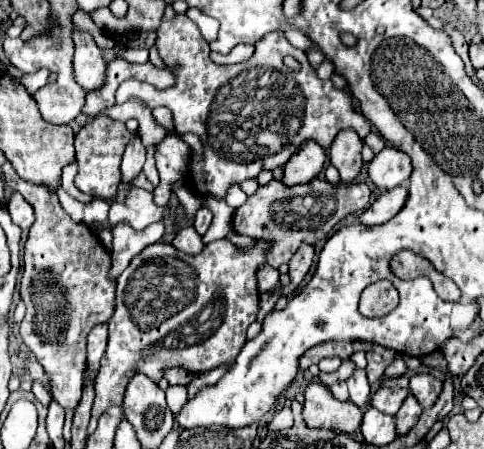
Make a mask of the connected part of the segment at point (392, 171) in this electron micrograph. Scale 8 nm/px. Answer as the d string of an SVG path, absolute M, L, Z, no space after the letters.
M385 145L369 163L369 179L379 189L393 189L405 183L411 175L411 159L407 153Z

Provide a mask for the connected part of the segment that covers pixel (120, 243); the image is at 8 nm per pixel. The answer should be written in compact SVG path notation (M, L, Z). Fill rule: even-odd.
M159 221L152 223L144 230L135 231L135 229L131 229L131 225L117 223L117 225L113 225L111 233L113 233L113 251L111 251L113 269L109 271L109 277L117 279L121 275L121 271L129 265L129 261L139 251L143 251L151 243L157 243L163 237L165 225Z

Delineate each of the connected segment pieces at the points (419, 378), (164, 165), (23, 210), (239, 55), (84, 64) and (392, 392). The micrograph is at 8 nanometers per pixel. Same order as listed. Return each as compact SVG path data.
M417 373L409 381L409 391L415 395L415 399L421 403L423 409L429 409L441 393L441 385L443 385L443 381L437 375Z
M167 133L161 143L155 145L155 161L161 183L153 191L153 201L165 207L171 197L171 183L181 179L189 169L189 145L175 133Z
M13 193L11 195L11 199L7 203L7 211L9 211L13 223L19 225L23 231L27 231L33 225L33 221L35 221L33 207L19 193Z
M239 43L239 45L235 45L227 55L213 51L213 53L211 53L211 60L217 65L237 64L248 60L253 55L254 51L254 45Z
M73 31L75 81L85 89L99 89L105 81L105 61L89 31Z
M379 387L373 397L371 397L371 405L383 413L395 415L403 403L403 399L409 395L407 389L389 389L389 387Z

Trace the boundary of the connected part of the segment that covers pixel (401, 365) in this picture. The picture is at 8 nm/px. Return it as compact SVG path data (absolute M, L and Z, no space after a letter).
M397 355L397 357L393 359L393 365L389 365L389 369L385 369L385 377L387 377L387 379L401 377L405 371L407 371L407 365L405 365L403 357L401 357L401 355Z

